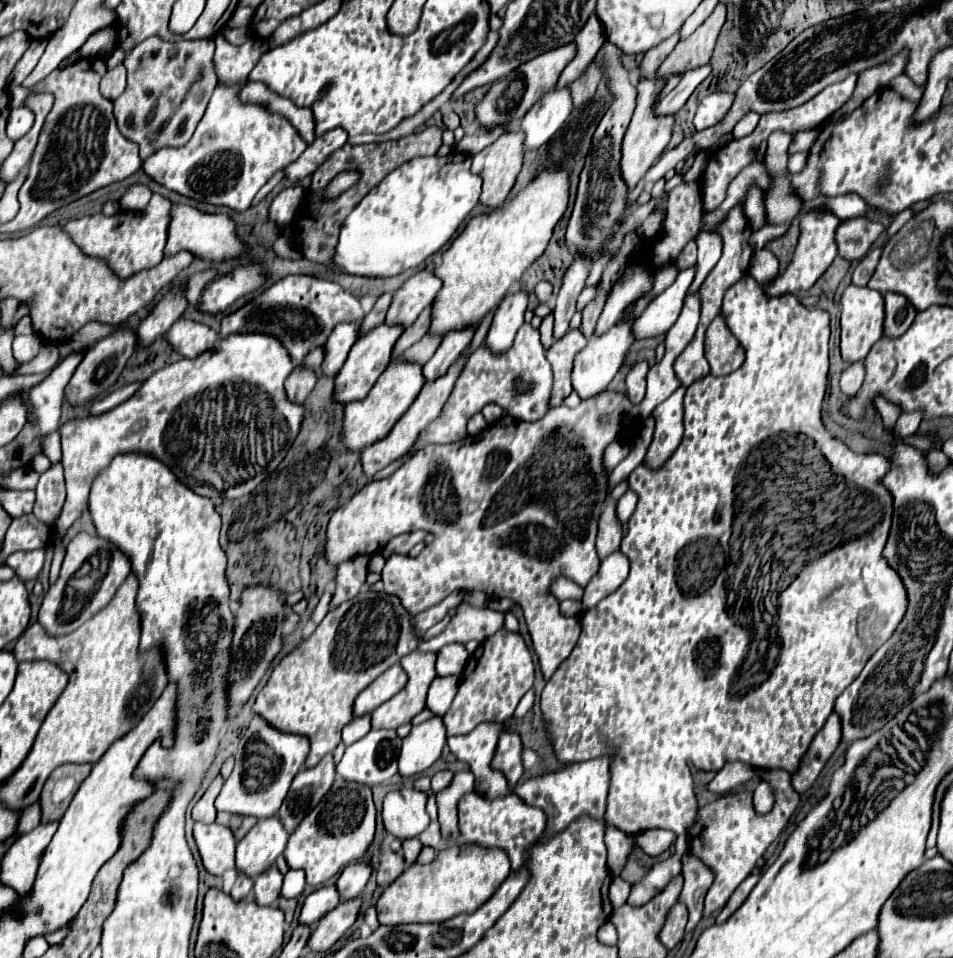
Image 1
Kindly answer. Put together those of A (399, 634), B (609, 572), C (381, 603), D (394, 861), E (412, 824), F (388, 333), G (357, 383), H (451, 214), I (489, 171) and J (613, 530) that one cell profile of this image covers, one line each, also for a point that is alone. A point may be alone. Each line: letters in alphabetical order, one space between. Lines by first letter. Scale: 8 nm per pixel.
A C
B
D
E
F G
H
I
J

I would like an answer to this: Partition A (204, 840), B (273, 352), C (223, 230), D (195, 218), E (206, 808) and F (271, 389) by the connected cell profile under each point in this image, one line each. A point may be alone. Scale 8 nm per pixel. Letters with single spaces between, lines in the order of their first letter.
A
B F
C D
E

